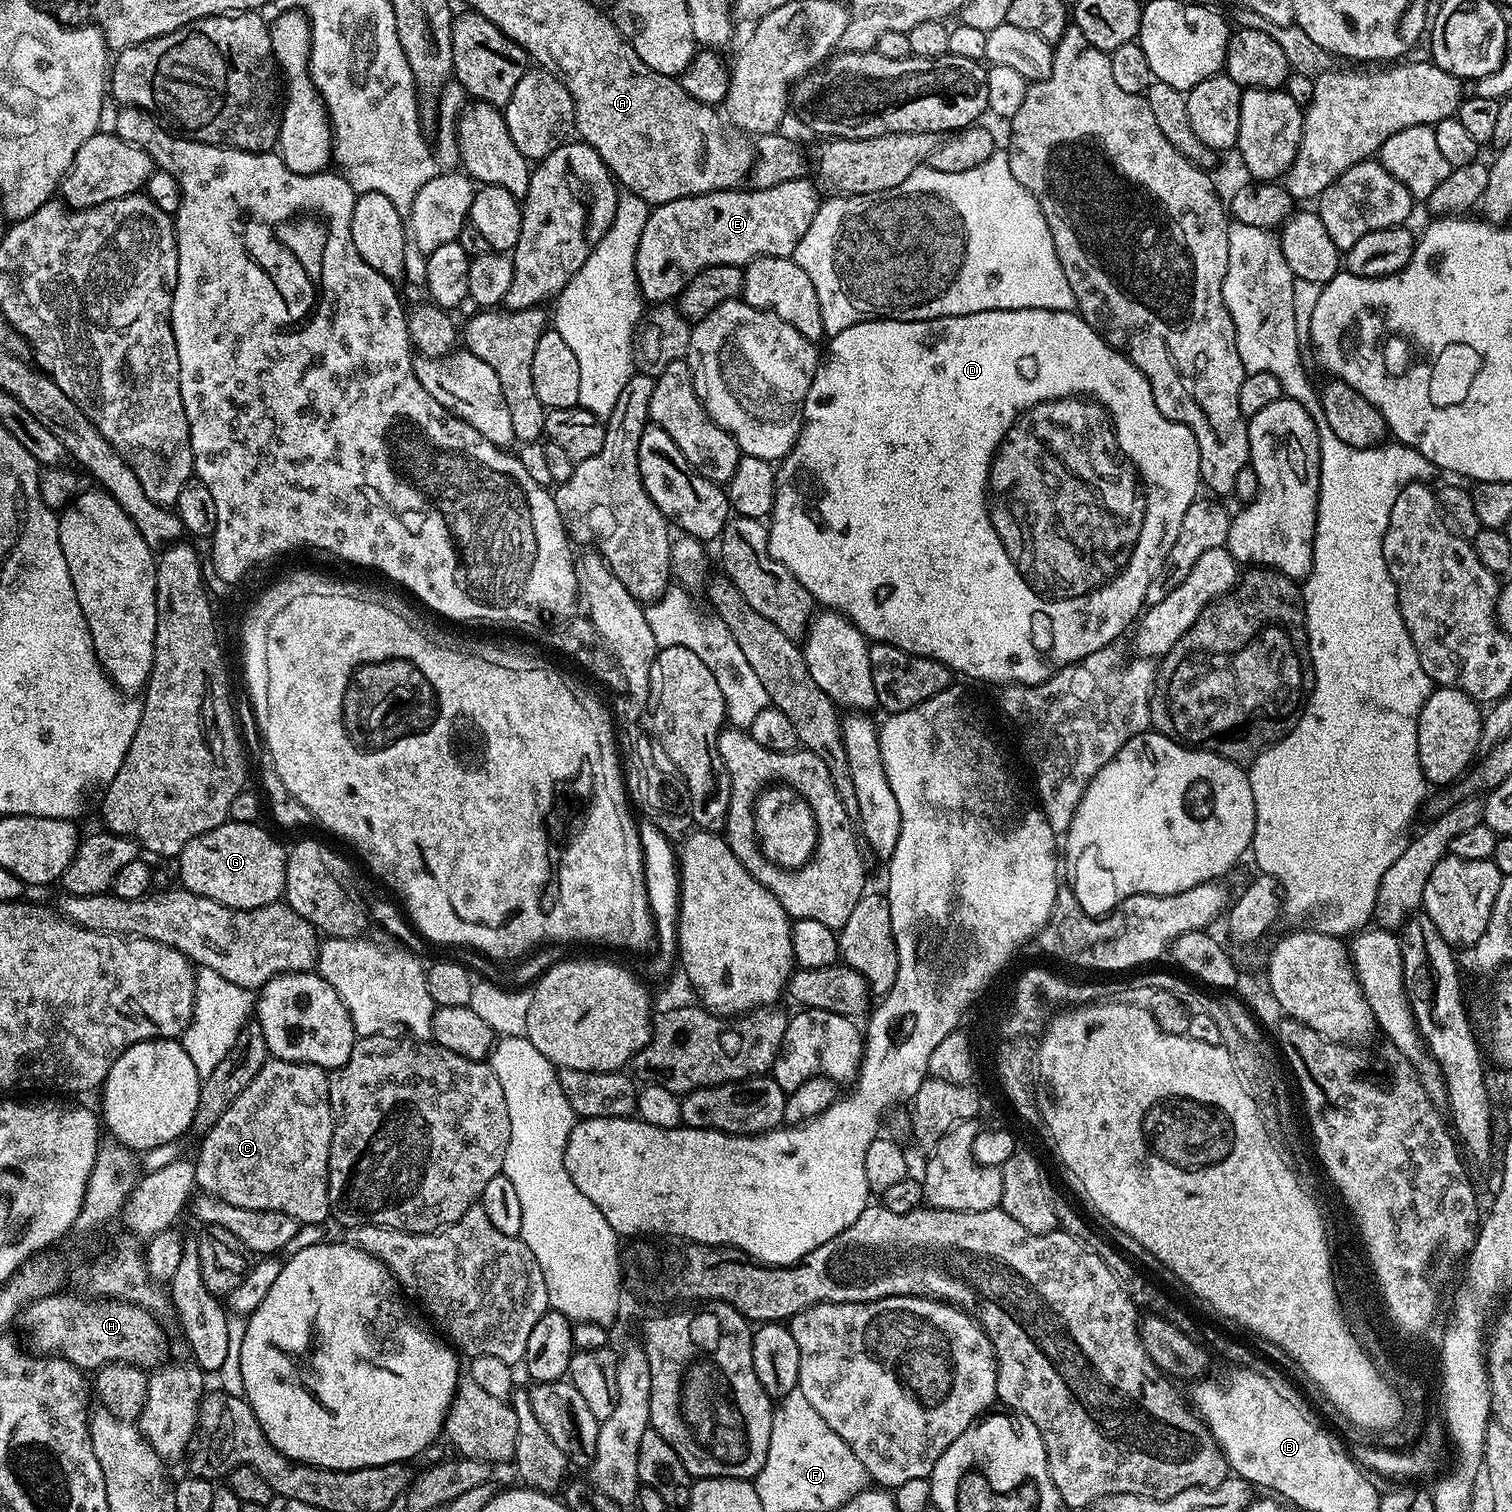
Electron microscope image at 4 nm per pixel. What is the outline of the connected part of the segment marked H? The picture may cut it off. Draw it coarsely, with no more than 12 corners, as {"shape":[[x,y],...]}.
{"shape":[[55,1294],[18,1316],[31,1347],[75,1368],[165,1363],[147,1308]]}

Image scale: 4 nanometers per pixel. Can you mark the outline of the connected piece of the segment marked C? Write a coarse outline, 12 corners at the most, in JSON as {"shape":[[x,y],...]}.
{"shape":[[269,1058],[203,1133],[196,1188],[329,1219],[329,1073]]}

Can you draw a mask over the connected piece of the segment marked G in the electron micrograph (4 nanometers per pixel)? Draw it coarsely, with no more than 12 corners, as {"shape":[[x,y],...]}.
{"shape":[[228,820],[182,846],[183,891],[238,910],[283,897],[289,849]]}

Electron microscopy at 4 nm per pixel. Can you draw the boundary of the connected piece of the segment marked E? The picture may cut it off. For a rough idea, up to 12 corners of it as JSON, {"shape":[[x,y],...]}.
{"shape":[[801,178],[655,205],[641,296],[791,257],[822,203]]}

